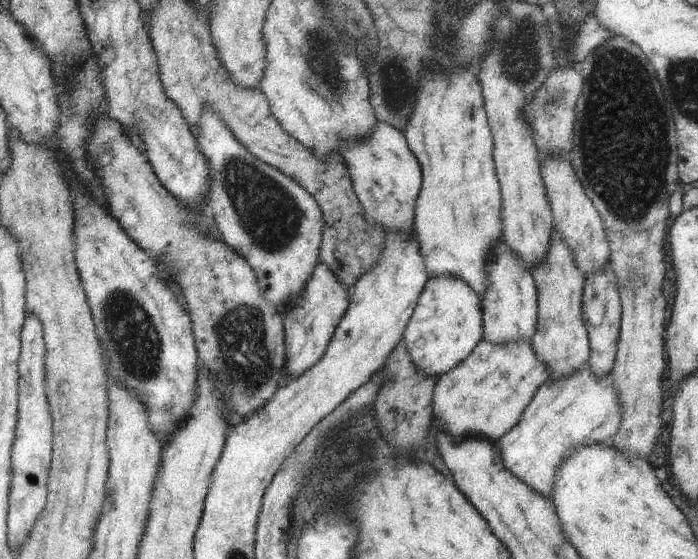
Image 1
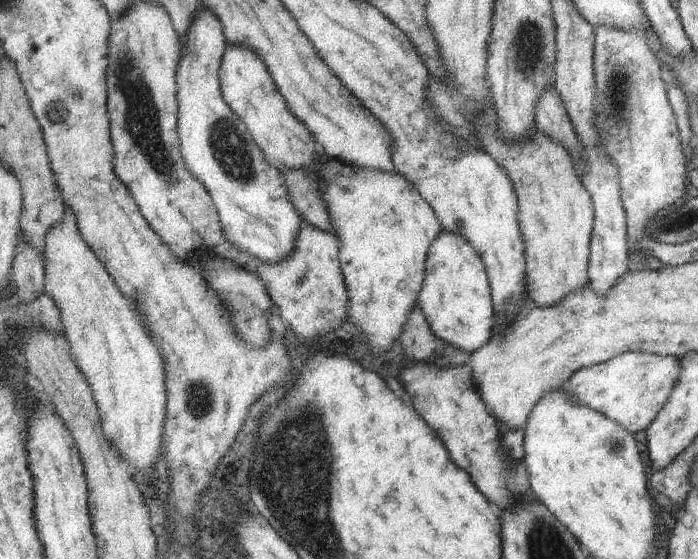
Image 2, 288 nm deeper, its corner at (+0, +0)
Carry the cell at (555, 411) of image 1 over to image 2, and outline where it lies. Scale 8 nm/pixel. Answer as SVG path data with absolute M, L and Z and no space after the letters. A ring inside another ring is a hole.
M625 352L603 364L573 372L559 390L565 392L565 396L569 396L573 402L607 416L627 432L635 434L639 430L647 430L647 426L655 420L677 378L679 360L675 356Z

